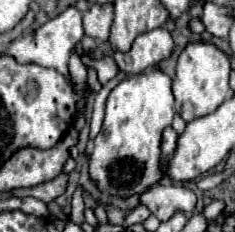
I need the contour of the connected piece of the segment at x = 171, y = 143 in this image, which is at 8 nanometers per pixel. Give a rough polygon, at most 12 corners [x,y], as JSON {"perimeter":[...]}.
{"perimeter":[[172,127],[162,133],[162,155],[172,155],[178,133]]}

